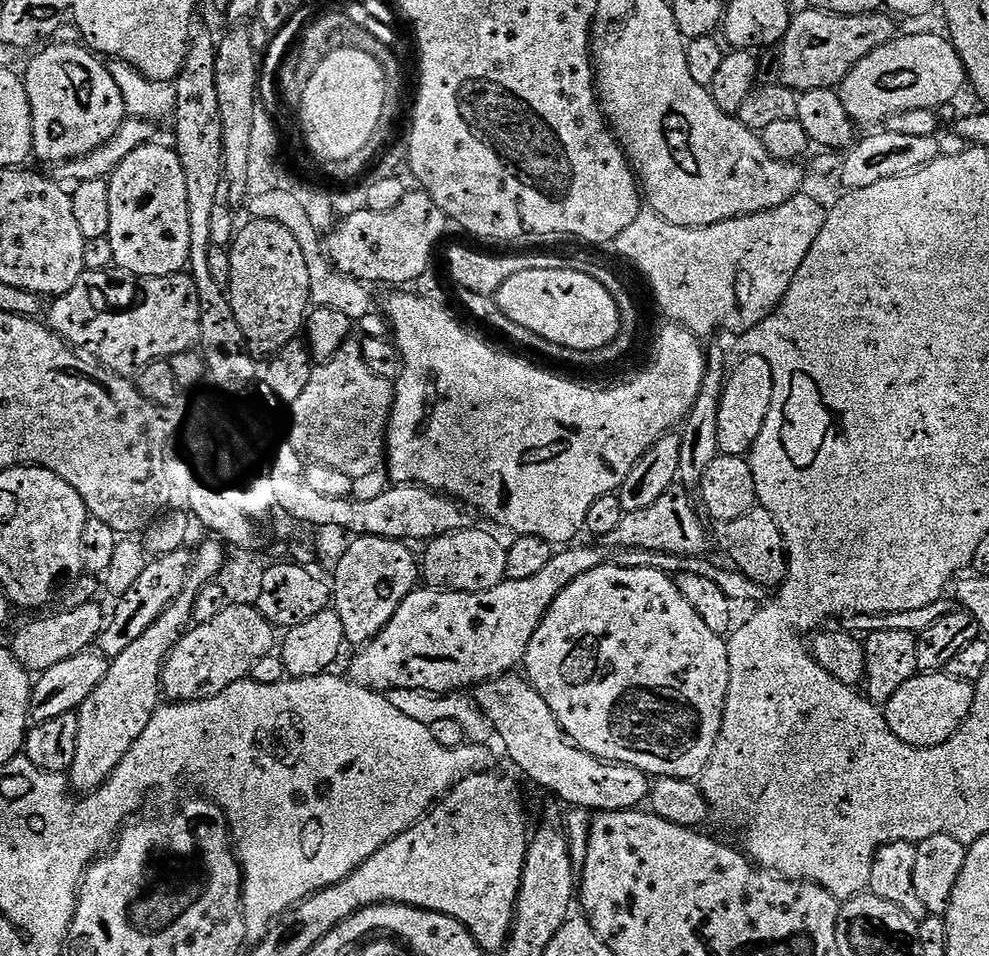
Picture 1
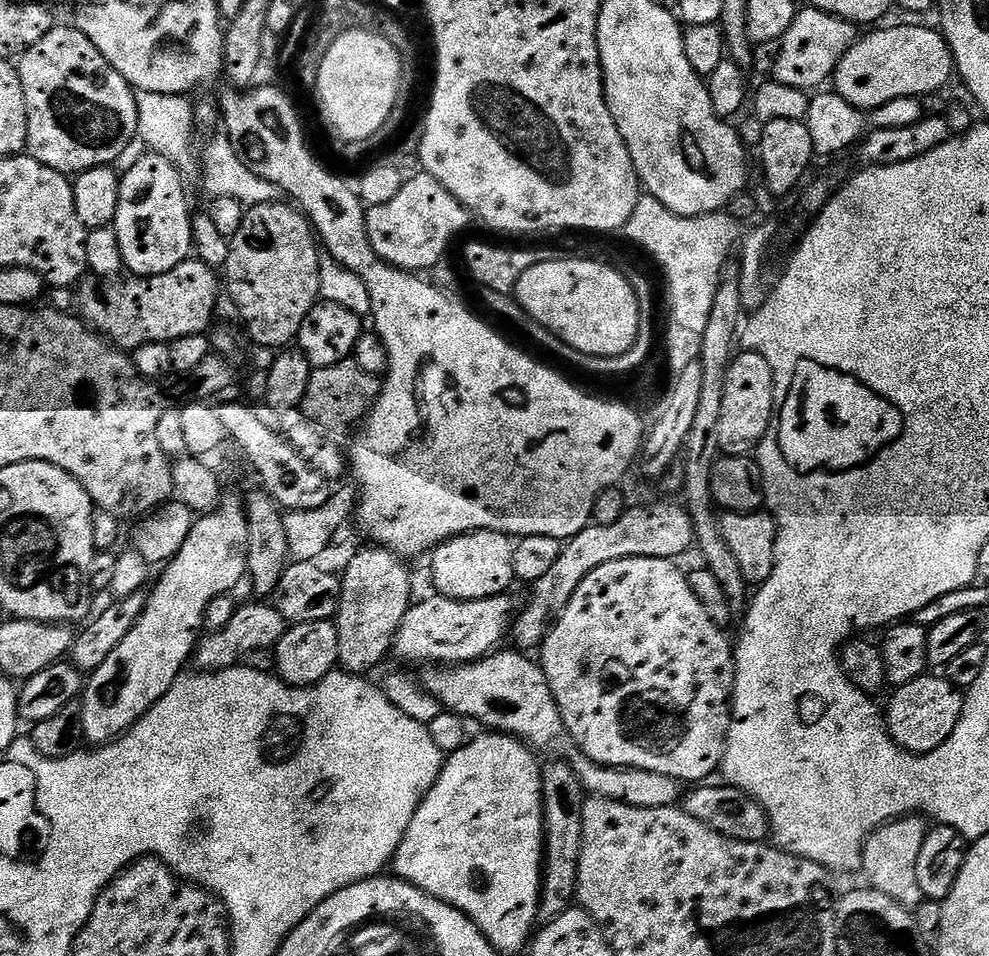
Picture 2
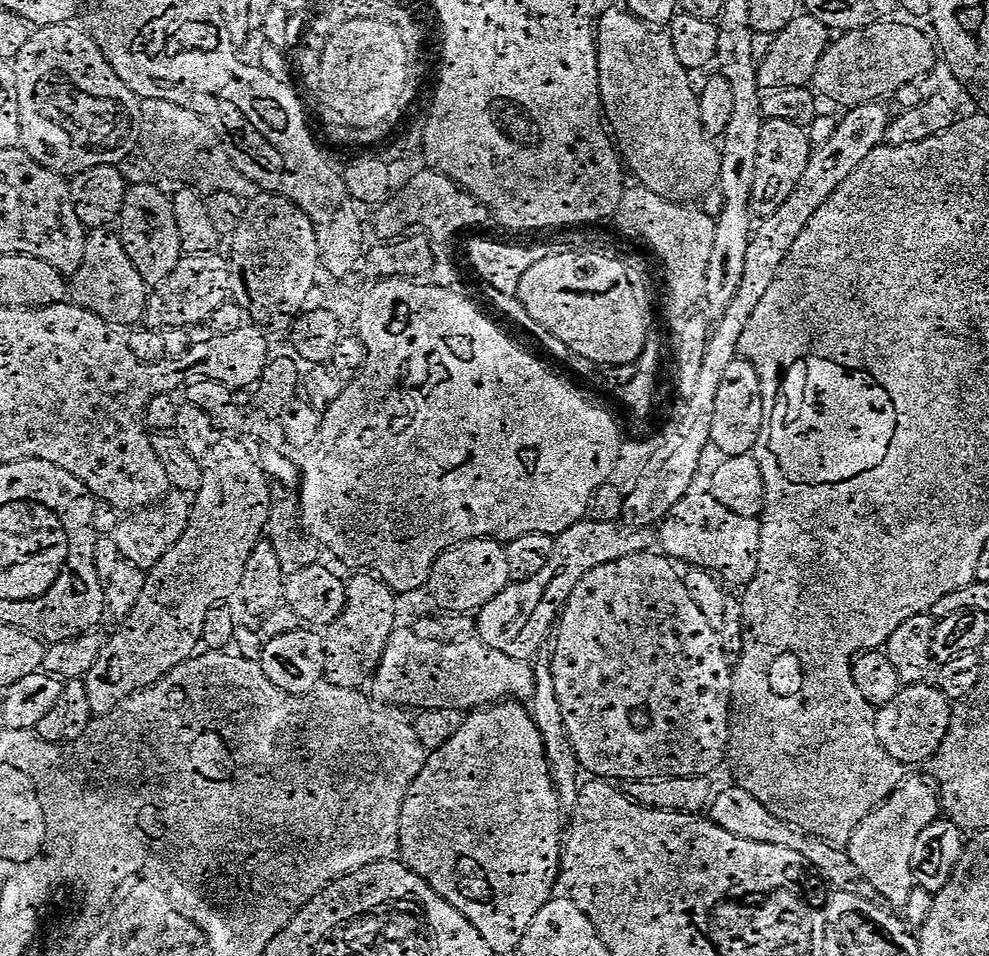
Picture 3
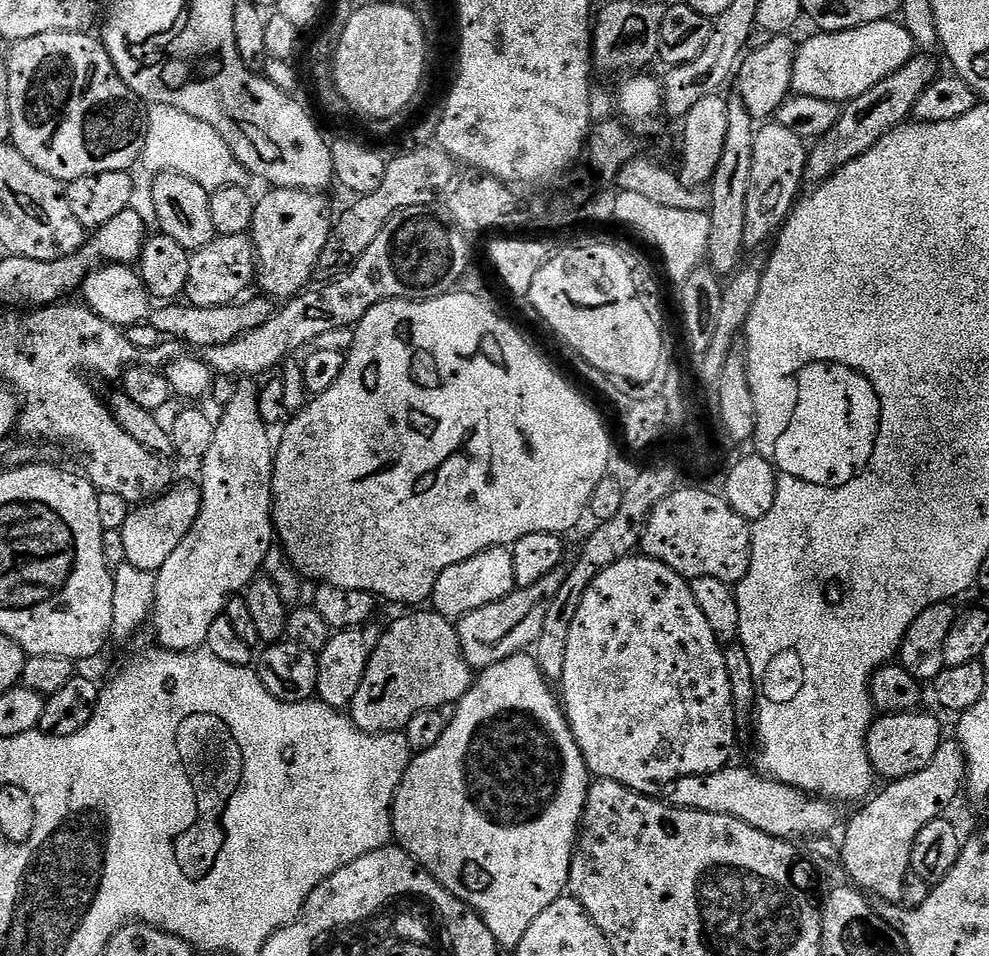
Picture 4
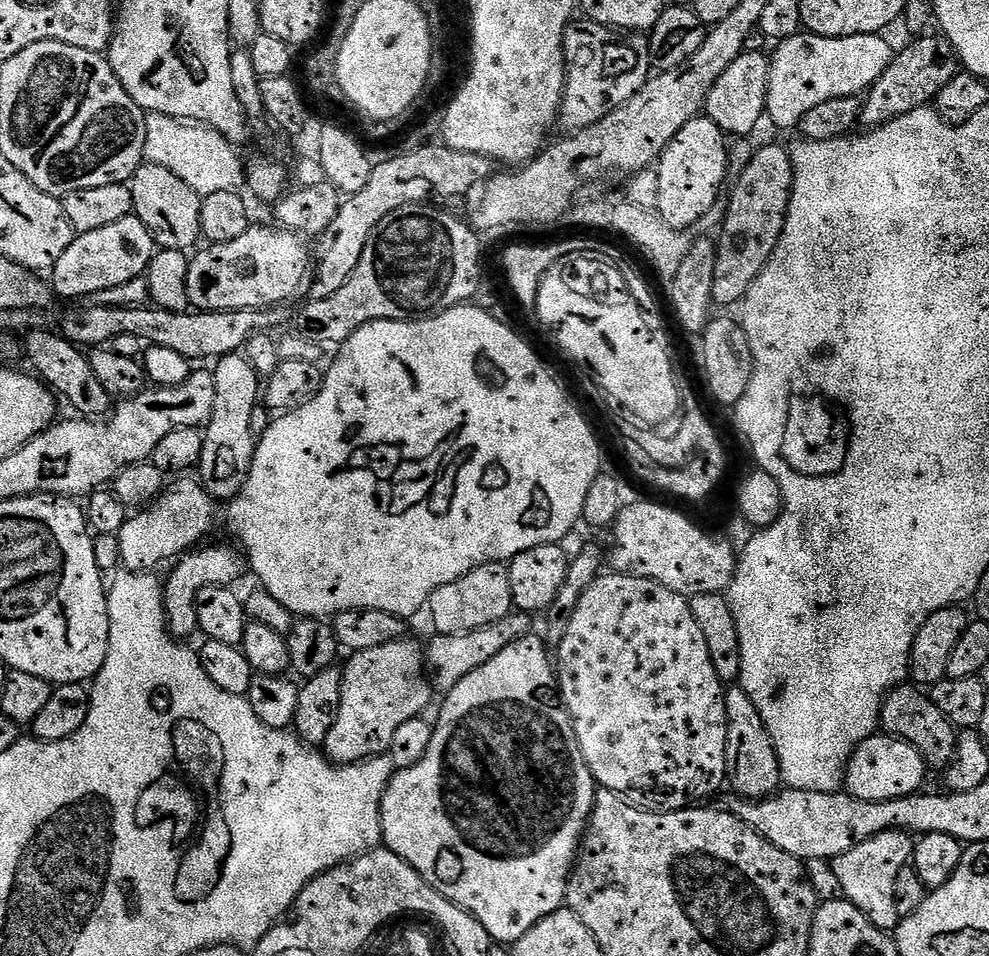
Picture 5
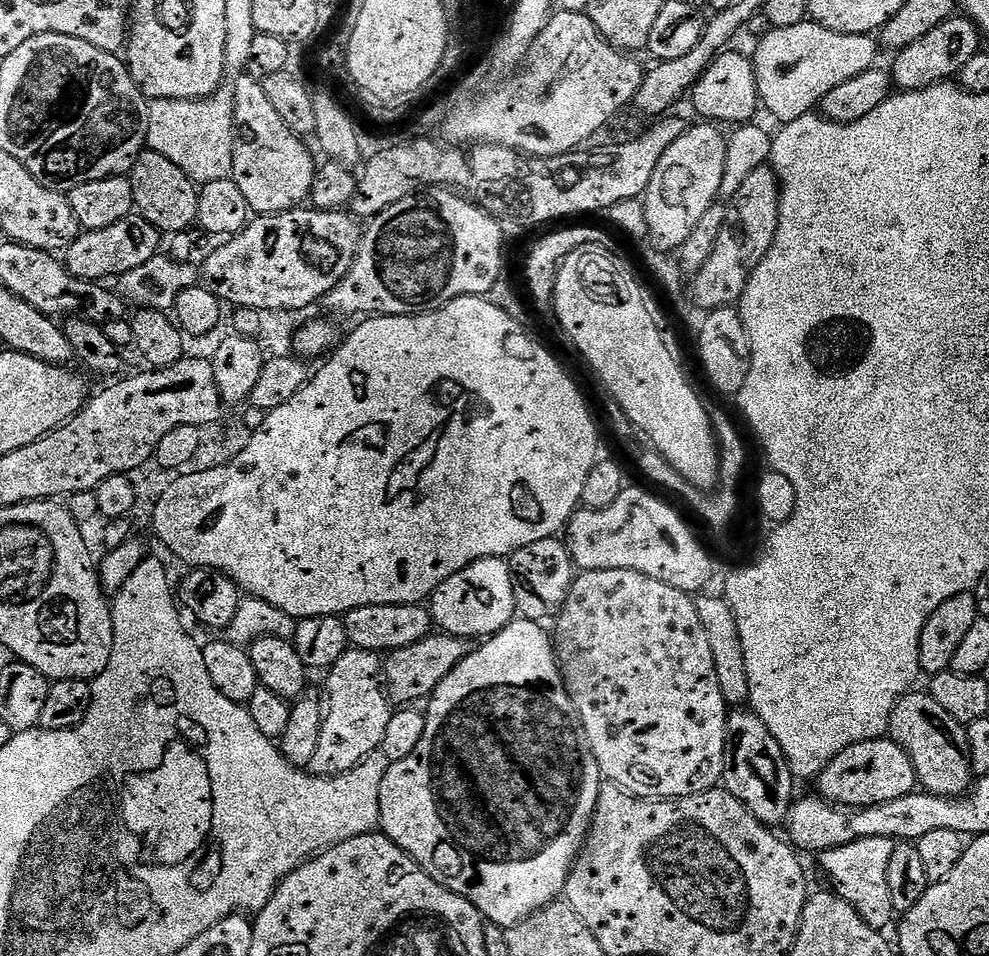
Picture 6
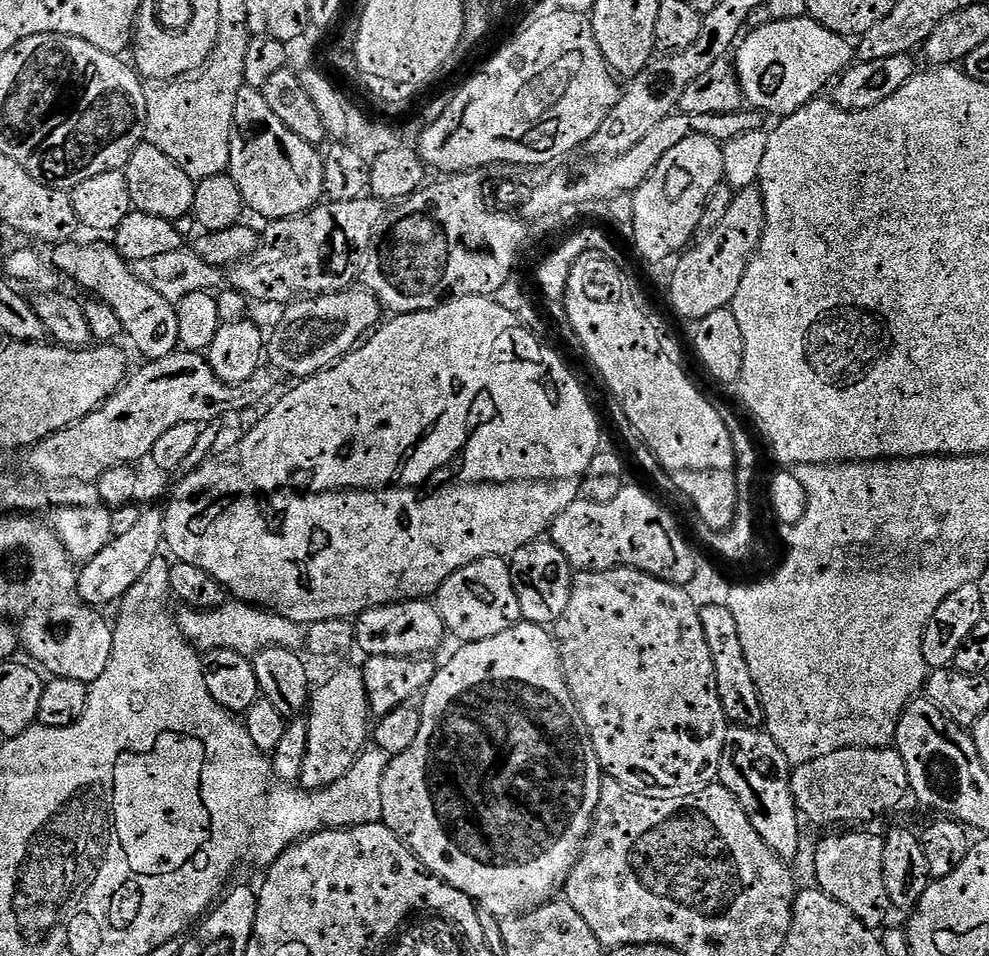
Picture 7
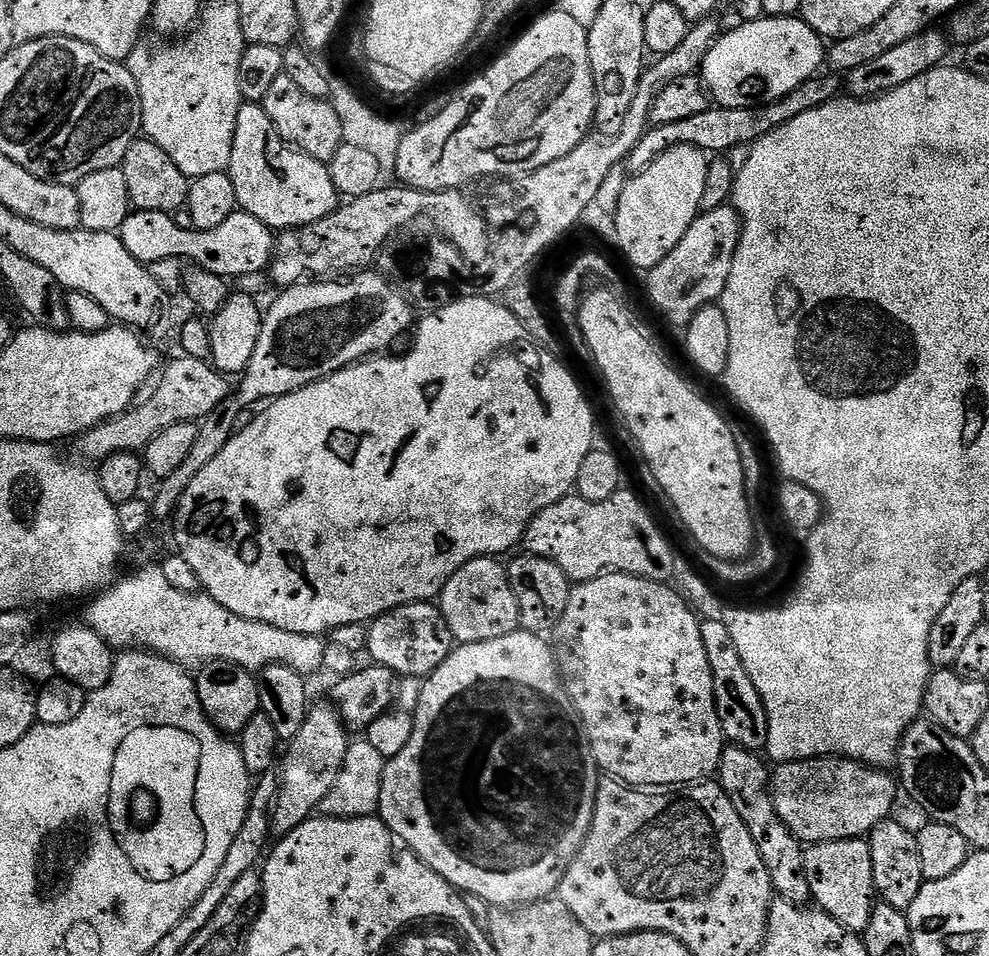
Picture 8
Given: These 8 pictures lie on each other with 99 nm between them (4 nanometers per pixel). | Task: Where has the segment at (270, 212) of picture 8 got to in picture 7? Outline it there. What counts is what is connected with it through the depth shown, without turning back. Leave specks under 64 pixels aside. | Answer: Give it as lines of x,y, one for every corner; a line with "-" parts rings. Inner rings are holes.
245,86
238,90
227,175
231,176
232,181
238,186
245,205
251,211
253,208
258,215
265,216
265,221
268,222
309,212
321,203
324,196
324,157
318,151
317,145
298,138
294,130
285,126
282,118
278,118
278,114
270,110
264,93
259,88

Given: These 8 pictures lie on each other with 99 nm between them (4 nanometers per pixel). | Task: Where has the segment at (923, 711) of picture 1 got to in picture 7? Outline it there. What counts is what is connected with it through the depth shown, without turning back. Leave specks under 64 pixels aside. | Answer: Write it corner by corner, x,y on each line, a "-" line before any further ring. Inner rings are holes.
895,747
887,748
847,748
846,750
838,750
834,754
826,754
822,758
814,758
814,762
806,762
805,764
795,765
790,772
791,792
795,800
795,806
801,813
809,812
810,815
816,816
816,820
820,824
850,824
846,826
856,826
859,820
872,820
875,816
880,816
883,812
888,812
891,808
896,808
904,800
904,795
909,795
908,775
906,774
906,762
902,762
899,752

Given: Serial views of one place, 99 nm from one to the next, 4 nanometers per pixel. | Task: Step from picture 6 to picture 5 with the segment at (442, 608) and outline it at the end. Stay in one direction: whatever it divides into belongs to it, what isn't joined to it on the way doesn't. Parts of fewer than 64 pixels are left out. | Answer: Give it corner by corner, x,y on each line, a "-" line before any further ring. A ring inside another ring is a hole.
485,562
477,568
449,581
428,600
427,611
432,611
432,620
444,634
455,634
465,630
481,628
484,624
493,624
513,611
512,591
508,569
500,562

